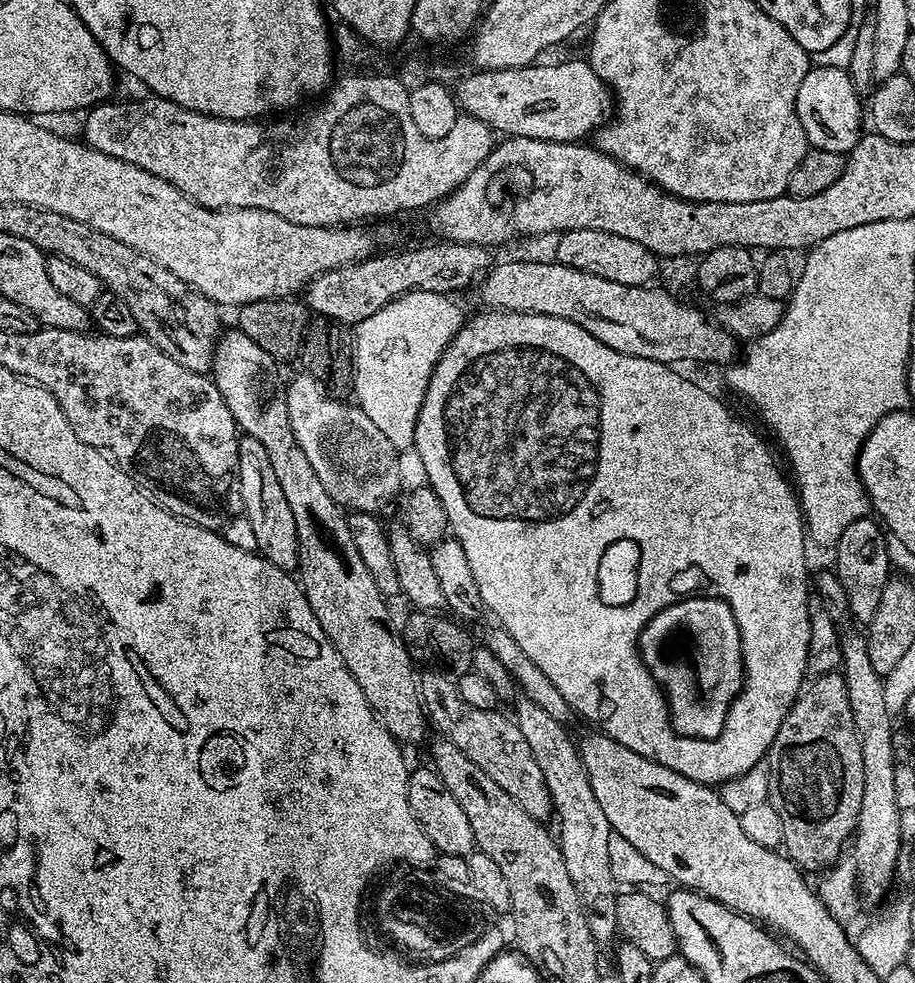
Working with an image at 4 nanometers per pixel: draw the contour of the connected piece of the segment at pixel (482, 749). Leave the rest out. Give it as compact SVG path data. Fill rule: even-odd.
M424 670L419 673L420 703L424 705L425 713L431 727L436 728L443 739L454 742L474 766L486 770L493 782L498 782L526 814L535 820L547 821L547 816L553 815L554 809L550 790L542 778L542 770L538 762L534 762L534 754L522 730L518 730L515 719L511 715L503 716L500 710L477 710L475 706L466 706L466 702L458 694L456 680L450 678L443 670Z

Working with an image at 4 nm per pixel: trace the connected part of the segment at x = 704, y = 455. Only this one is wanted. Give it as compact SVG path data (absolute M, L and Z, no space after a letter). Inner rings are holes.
M484 310L484 313L482 313L482 314L481 314L481 316L476 316L476 317L474 317L474 318L473 318L473 320L471 320L471 319L469 319L469 320L468 320L468 321L467 321L467 323L465 323L465 325L464 325L464 327L463 327L463 328L461 328L461 329L460 329L460 333L459 333L459 334L457 334L457 336L456 336L456 337L455 337L455 338L453 338L453 340L452 340L452 343L451 343L451 344L449 344L449 345L448 345L448 347L447 347L447 348L445 348L445 349L444 349L444 353L442 353L442 354L441 354L441 356L440 356L440 360L439 360L439 361L438 361L438 363L436 363L436 369L435 369L435 370L433 370L433 372L432 372L432 377L431 377L431 378L430 378L430 382L429 382L429 383L428 383L428 389L427 389L427 390L426 390L426 398L425 398L425 399L424 399L424 401L423 401L423 402L422 402L422 410L421 410L421 411L420 411L420 413L419 413L419 414L418 414L418 418L417 418L417 419L416 419L416 443L415 443L415 445L414 445L414 453L415 453L415 452L416 452L416 456L417 456L417 458L418 458L418 459L420 459L420 464L421 464L421 466L422 466L422 467L424 467L424 472L425 472L425 474L426 474L426 475L428 475L428 480L426 480L426 484L427 484L427 487L430 487L430 488L432 488L432 489L433 489L433 490L434 490L434 494L438 494L438 498L439 498L439 499L440 499L440 501L441 501L441 502L442 502L442 506L443 506L443 507L444 507L444 509L445 509L445 510L446 510L446 518L447 518L447 519L448 519L448 527L449 527L449 529L450 529L450 532L451 532L451 535L452 535L452 536L453 536L453 537L454 537L454 539L456 539L456 540L457 540L457 541L458 541L458 542L462 542L462 550L466 550L466 558L467 558L467 560L469 560L469 562L470 562L470 571L472 571L472 573L474 573L474 582L478 582L478 594L482 594L482 602L483 602L483 603L484 603L484 607L485 607L485 609L487 609L487 611L488 611L488 612L489 612L489 613L491 613L491 612L493 612L493 614L494 614L494 615L496 615L496 620L495 620L495 623L496 623L496 624L497 624L497 625L499 625L499 627L501 627L501 628L504 628L504 629L505 629L505 630L507 630L507 632L508 632L508 633L509 633L509 634L510 634L510 638L514 638L514 642L518 642L518 646L522 646L522 651L524 651L524 652L525 652L525 653L526 653L526 658L530 658L530 662L534 662L534 666L538 666L538 670L542 670L542 674L546 674L546 678L550 678L550 682L554 682L554 686L555 686L555 687L556 687L556 689L557 689L557 690L558 690L558 694L562 694L562 698L566 698L566 702L567 702L567 703L568 703L568 706L569 706L569 709L571 709L571 711L572 711L572 712L573 712L573 713L575 713L575 715L576 715L576 712L577 712L577 714L578 714L578 715L580 715L580 716L585 716L585 718L586 718L586 719L588 719L588 720L589 720L589 722L590 722L590 723L592 723L592 724L597 724L597 726L598 726L598 727L600 727L600 728L597 728L597 729L599 729L599 731L600 731L600 732L601 732L601 733L603 733L603 735L605 735L605 736L608 736L608 737L609 737L609 738L610 738L610 739L611 739L611 740L613 740L613 741L614 741L614 742L618 742L618 743L619 743L619 744L621 744L621 745L622 745L622 746L626 746L626 747L627 747L627 748L629 748L629 749L630 749L630 750L634 750L634 754L642 754L642 755L643 755L643 756L645 756L645 757L646 757L646 758L650 758L650 759L651 759L651 760L653 760L653 761L654 761L654 762L658 762L658 763L659 763L659 764L661 764L661 765L662 765L662 766L670 766L670 770L674 770L674 771L675 771L675 772L677 772L677 773L678 773L678 774L682 774L682 775L683 775L683 776L685 776L685 777L686 777L686 778L690 778L690 779L691 779L691 780L693 780L693 781L694 781L694 782L698 782L698 783L699 783L699 784L707 784L707 785L709 785L709 786L721 786L721 785L724 785L724 784L725 784L725 783L727 783L727 781L728 781L728 780L732 780L732 779L734 779L734 778L735 778L735 777L736 777L736 776L740 776L740 775L742 775L742 774L743 774L743 773L744 773L744 772L748 772L748 771L749 771L749 770L751 770L751 768L753 768L753 767L755 767L755 766L756 766L756 765L759 765L759 764L760 764L760 763L761 763L761 761L763 761L763 760L764 760L764 759L765 759L765 757L767 757L767 755L768 755L768 747L769 747L769 746L770 746L770 745L772 745L772 743L773 743L773 742L774 742L774 738L775 738L775 737L776 737L776 735L777 735L777 734L778 734L778 730L779 730L779 729L780 729L780 727L781 727L781 726L782 726L782 722L783 722L783 721L784 721L784 719L785 719L785 718L787 718L787 717L788 717L788 711L790 711L790 709L792 709L792 704L793 704L793 703L794 703L794 702L795 702L795 700L796 700L796 697L797 697L797 696L799 696L799 695L800 695L800 693L801 693L801 691L802 691L802 689L803 689L803 688L804 688L804 687L805 687L805 684L806 684L806 679L805 679L805 680L804 680L804 676L805 676L805 677L807 677L807 676L808 676L808 675L809 675L809 670L808 670L808 651L809 651L809 650L810 650L810 614L809 614L809 613L808 613L808 602L809 602L809 599L810 599L810 576L809 576L809 580L808 580L808 560L807 560L807 558L806 558L806 557L804 557L804 544L805 544L805 545L806 545L806 525L805 525L805 522L804 522L804 513L803 513L803 512L801 512L801 510L800 510L800 501L799 501L799 499L798 499L798 492L797 492L797 489L796 489L796 488L795 488L795 487L793 487L793 485L792 485L792 484L791 484L791 483L790 483L790 480L789 480L789 477L788 477L788 476L787 476L787 475L786 475L786 472L785 472L785 476L786 476L786 477L784 477L784 472L783 472L783 470L782 470L782 469L780 469L780 468L779 468L779 466L778 466L778 465L776 465L776 456L775 456L775 454L774 454L774 453L772 453L772 452L771 452L771 450L770 450L770 449L768 449L768 444L767 444L767 442L766 442L766 441L764 441L764 440L763 440L763 438L762 438L762 437L760 437L760 436L759 436L759 434L758 434L758 433L756 433L756 432L755 432L755 430L754 430L754 429L752 429L752 428L751 428L751 426L750 426L750 425L748 425L748 424L747 424L747 422L746 422L746 421L744 421L744 420L739 420L739 418L738 418L738 417L736 417L736 416L735 416L735 414L734 414L734 413L732 413L732 412L731 412L731 410L730 410L730 409L728 409L728 408L727 408L727 406L726 406L726 405L724 405L724 404L723 404L723 403L724 403L724 402L725 402L725 401L724 401L724 400L723 400L723 399L721 399L721 397L718 397L718 396L715 396L715 395L714 395L714 394L706 394L706 390L702 390L702 386L701 386L701 385L700 385L700 383L698 383L698 382L697 382L697 381L696 381L696 380L695 380L695 379L692 379L692 380L687 380L687 378L686 378L686 377L684 377L684 376L683 376L683 374L682 374L682 373L680 373L680 370L677 370L677 369L676 369L676 368L675 368L675 367L672 367L672 366L669 366L669 365L667 365L667 364L663 364L663 363L662 363L662 362L658 362L658 361L657 361L657 360L651 360L651 359L650 359L650 358L634 358L634 357L633 357L633 356L631 356L631 355L630 355L630 354L618 354L618 350L610 350L610 346L606 346L606 345L605 345L605 344L603 344L603 343L602 343L602 342L598 342L598 338L594 338L594 334L590 334L590 333L589 333L589 332L587 332L587 331L586 331L586 330L582 330L582 326L578 326L578 325L577 325L577 324L575 324L575 323L574 323L574 322L570 322L570 321L569 321L569 320L567 320L567 319L566 319L566 318L554 318L554 317L553 317L553 316L547 316L547 315L546 315L546 314L534 314L534 313L533 313L533 312L505 312L505 311L503 311L503 310Z

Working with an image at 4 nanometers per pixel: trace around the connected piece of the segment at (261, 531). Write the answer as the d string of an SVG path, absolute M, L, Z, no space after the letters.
M240 436L238 446L237 473L240 477L240 493L244 503L243 515L248 517L250 526L254 526L254 538L258 538L258 552L274 566L292 570L299 565L298 534L294 526L294 514L290 514L290 505L282 494L282 485L274 474L270 457L258 438Z

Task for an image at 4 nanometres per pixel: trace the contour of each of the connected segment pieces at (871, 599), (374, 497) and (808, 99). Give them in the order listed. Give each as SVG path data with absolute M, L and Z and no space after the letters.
M872 518L854 522L836 543L834 573L840 581L841 590L846 592L846 607L852 611L857 625L867 626L878 610L878 602L882 602L882 590L890 575L887 543L885 529Z
M305 374L289 384L287 381L286 410L290 410L290 426L294 426L298 446L314 466L326 494L341 508L380 514L396 495L401 495L398 450L355 403L333 398L321 381Z
M832 64L809 67L806 78L802 78L802 86L798 86L796 99L798 122L802 122L809 145L841 154L852 152L862 135L860 127L866 124L866 112L860 109L860 100L861 93L856 91L847 67L835 68Z

